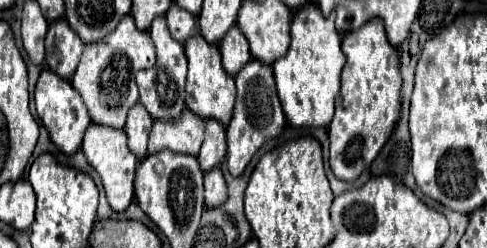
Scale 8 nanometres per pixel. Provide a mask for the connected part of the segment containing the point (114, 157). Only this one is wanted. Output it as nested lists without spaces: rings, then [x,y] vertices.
[[[91,123],[85,131],[81,149],[83,149],[87,161],[93,165],[93,169],[99,173],[99,177],[103,181],[103,187],[107,193],[107,203],[111,205],[111,209],[125,211],[133,203],[133,197],[135,197],[133,181],[135,181],[135,169],[137,169],[137,157],[127,147],[125,131]]]

